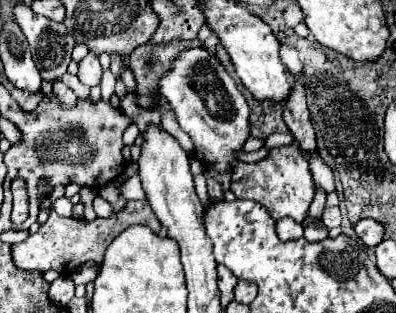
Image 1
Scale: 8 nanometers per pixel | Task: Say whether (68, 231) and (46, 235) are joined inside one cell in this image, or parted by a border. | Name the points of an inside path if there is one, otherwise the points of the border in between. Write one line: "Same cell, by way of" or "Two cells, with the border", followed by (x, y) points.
Same cell, by way of (57, 236)

